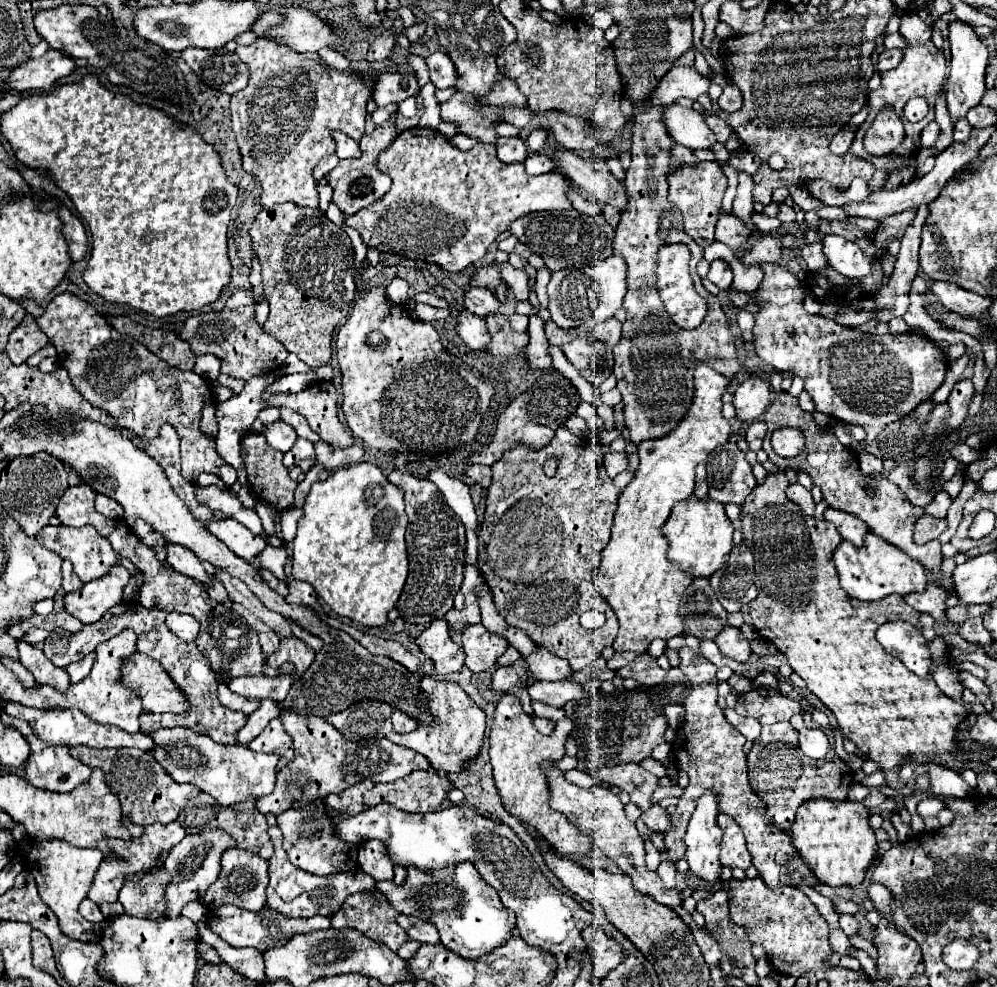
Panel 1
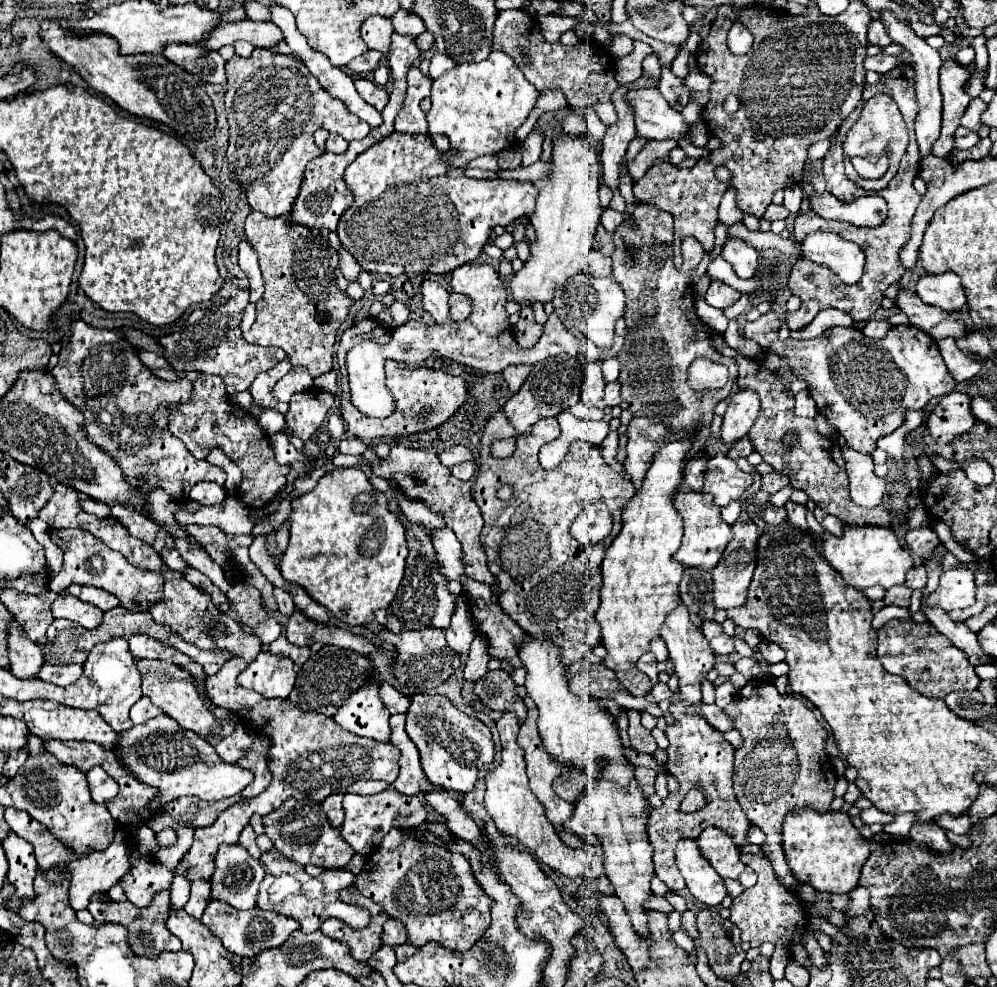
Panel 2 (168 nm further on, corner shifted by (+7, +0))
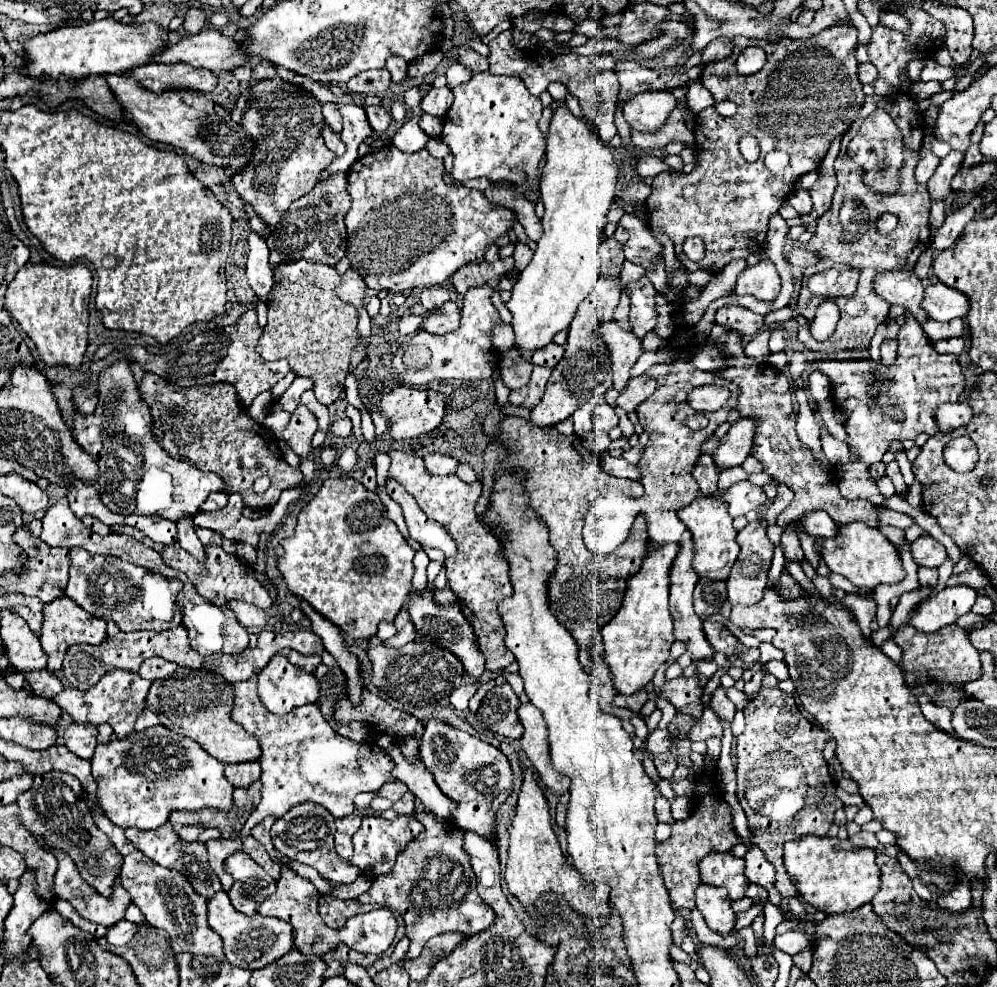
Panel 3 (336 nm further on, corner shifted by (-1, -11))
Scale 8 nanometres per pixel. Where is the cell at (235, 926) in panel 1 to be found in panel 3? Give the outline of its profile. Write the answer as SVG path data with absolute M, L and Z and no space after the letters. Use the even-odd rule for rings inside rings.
M219 891L209 899L207 905L207 919L209 925L219 937L223 939L223 951L229 963L243 967L243 969L261 969L265 965L275 963L279 957L289 953L293 949L293 927L287 921L281 921L277 917L263 917L263 915L253 915L245 917L239 911L233 909L229 903L229 897L225 891Z

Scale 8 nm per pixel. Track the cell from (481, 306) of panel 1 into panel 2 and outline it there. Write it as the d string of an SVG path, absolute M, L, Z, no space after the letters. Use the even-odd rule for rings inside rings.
M451 292L451 296L449 296L449 316L451 316L451 320L459 322L459 320L465 320L469 314L471 314L469 298L465 298L463 294Z

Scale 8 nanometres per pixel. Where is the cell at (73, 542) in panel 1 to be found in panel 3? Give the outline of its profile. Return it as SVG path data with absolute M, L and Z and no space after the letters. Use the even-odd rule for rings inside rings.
M73 547L69 555L71 569L65 595L89 611L89 615L113 619L121 631L165 631L181 623L181 611L175 603L171 579L117 557L91 555L89 551L83 551L83 547Z

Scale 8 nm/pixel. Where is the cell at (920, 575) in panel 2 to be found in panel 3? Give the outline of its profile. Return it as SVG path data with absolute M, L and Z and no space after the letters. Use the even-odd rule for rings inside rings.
M919 567L919 583L923 587L935 587L935 583L937 583L937 569Z

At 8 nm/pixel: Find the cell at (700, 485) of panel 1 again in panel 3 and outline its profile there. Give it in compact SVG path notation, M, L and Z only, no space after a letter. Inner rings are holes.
M703 453L697 461L697 467L693 469L693 477L699 483L699 493L709 497L717 493L717 479L719 479L719 467L713 459L713 455Z

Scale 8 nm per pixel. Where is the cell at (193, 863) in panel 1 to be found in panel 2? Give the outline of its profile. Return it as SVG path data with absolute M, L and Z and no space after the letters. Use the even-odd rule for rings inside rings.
M229 660L215 676L205 680L205 692L215 706L235 712L243 724L251 726L253 732L259 732L261 736L271 740L267 768L273 780L259 796L241 800L235 806L223 810L213 826L195 828L195 842L191 850L185 854L185 860L191 864L189 880L209 880L213 876L217 848L221 844L237 844L241 830L249 824L249 818L253 814L265 816L277 810L289 796L297 800L309 798L315 802L323 802L331 794L345 792L347 786L357 780L373 778L391 784L399 774L399 750L393 744L351 734L343 730L333 718L327 718L317 712L295 710L295 706L289 700L267 700L257 692L241 688L237 684L237 676L245 668L245 660Z

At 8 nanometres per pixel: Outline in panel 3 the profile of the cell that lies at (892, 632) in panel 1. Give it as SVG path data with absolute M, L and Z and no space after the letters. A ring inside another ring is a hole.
M905 623L895 631L893 641L903 651L899 667L905 673L913 675L915 687L921 689L921 693L931 699L941 689L949 689L949 687L963 689L969 681L975 681L981 677L981 663L979 663L977 649L973 649L967 633L957 625L943 627L941 631L935 631L935 633L923 633L923 631L917 631L913 625Z

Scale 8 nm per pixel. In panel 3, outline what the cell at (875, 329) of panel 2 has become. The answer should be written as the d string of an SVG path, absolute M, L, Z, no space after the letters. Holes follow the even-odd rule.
M885 339L881 343L881 361L893 363L895 355L897 355L897 339Z

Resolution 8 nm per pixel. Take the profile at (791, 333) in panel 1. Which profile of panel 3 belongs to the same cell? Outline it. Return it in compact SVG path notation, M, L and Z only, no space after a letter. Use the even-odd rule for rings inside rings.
M907 313L907 323L899 331L899 349L893 365L883 365L873 359L849 359L849 361L813 361L813 369L825 373L831 379L831 395L835 407L845 415L845 431L849 435L847 445L851 455L857 455L857 461L865 465L879 463L883 455L905 439L915 439L919 433L935 435L939 425L935 421L935 409L943 403L957 403L965 391L965 377L961 373L959 361L955 355L941 355L933 349L931 341L923 333L921 325Z

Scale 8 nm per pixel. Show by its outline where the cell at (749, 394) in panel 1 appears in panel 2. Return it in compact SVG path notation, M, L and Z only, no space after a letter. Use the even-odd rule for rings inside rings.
M739 390L729 398L727 414L723 416L721 442L733 444L747 436L759 412L759 396L753 390Z

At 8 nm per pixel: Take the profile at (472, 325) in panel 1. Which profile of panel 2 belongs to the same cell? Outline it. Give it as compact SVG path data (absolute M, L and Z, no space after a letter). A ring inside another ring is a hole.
M423 280L421 282L421 302L423 302L423 310L429 312L437 324L453 324L453 320L449 320L447 316L447 300L449 300L449 292L433 280Z

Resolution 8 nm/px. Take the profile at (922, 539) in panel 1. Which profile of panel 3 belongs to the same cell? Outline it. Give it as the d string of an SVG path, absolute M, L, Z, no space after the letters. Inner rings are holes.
M929 535L919 537L915 543L911 543L911 553L913 553L915 563L925 565L925 567L939 567L947 557L945 547Z

